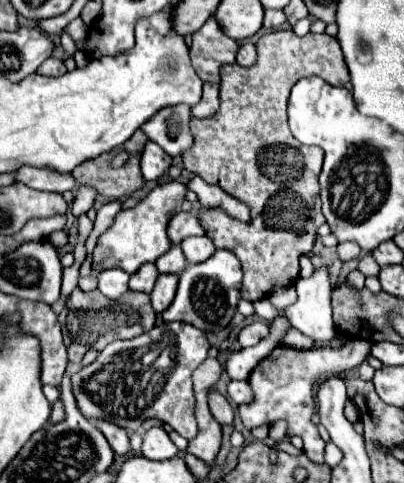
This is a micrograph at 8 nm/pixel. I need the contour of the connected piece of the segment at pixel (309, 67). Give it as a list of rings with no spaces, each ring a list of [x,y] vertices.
[[[274,30],[260,36],[256,48],[258,60],[252,68],[240,68],[236,62],[224,64],[220,68],[220,108],[210,118],[190,120],[194,146],[182,154],[184,168],[202,176],[202,180],[206,182],[218,184],[226,194],[244,202],[250,208],[250,222],[232,218],[220,208],[202,208],[198,214],[198,220],[214,246],[218,250],[226,248],[238,256],[244,272],[240,294],[244,300],[250,302],[266,298],[266,294],[270,294],[276,286],[290,286],[296,282],[300,274],[298,260],[312,250],[316,242],[316,230],[326,222],[320,212],[318,196],[318,174],[322,170],[324,150],[304,146],[292,136],[286,116],[290,90],[294,82],[310,74],[320,74],[320,78],[324,78],[332,86],[344,86],[350,80],[340,42],[326,32],[296,36],[292,30]]]

